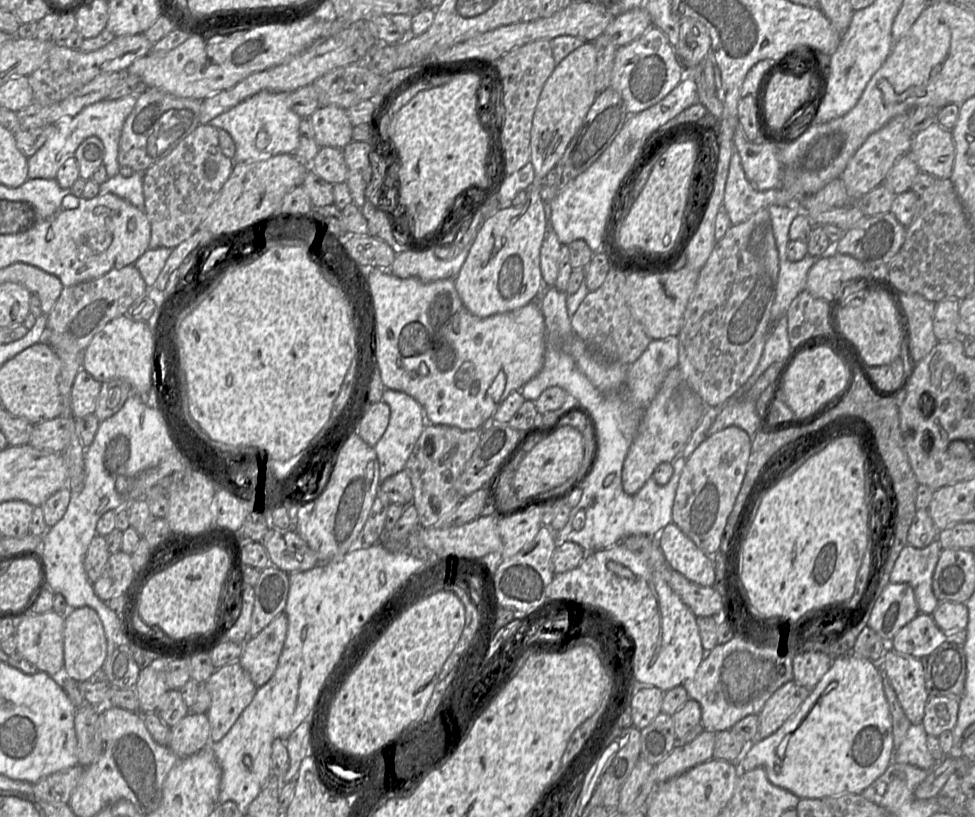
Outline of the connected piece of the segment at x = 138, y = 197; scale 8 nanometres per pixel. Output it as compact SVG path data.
M134 172L130 177L118 173L100 184L99 194L114 194L146 213L143 176L144 172Z

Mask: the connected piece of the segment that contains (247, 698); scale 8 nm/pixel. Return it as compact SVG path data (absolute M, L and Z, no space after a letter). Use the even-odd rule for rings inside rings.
M238 661L216 669L206 681L211 706L206 713L211 725L211 744L219 742L232 728L244 709L254 698L257 687Z

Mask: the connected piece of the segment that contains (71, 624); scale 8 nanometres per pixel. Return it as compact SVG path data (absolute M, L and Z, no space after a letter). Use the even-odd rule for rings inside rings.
M90 607L70 609L63 631L63 675L75 682L84 682L99 672L107 657L107 641L97 612Z

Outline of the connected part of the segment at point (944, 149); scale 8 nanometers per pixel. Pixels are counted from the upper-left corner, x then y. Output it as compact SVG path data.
M938 123L930 124L913 136L909 154L921 172L936 179L949 179L955 160L955 145L951 130Z

